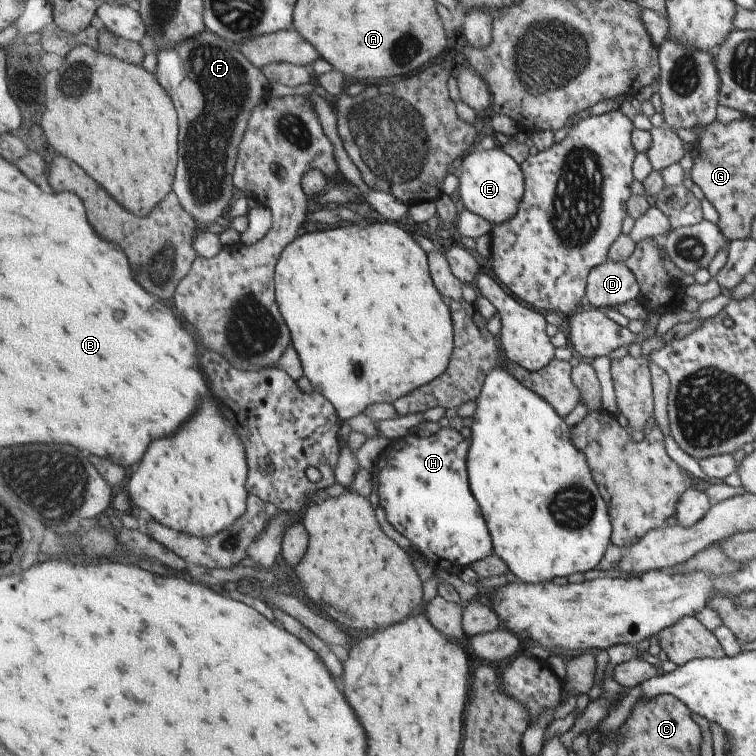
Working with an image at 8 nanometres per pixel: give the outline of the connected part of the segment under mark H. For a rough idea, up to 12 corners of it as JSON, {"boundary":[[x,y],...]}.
{"boundary":[[448,426],[392,441],[372,471],[390,525],[435,570],[495,550]]}

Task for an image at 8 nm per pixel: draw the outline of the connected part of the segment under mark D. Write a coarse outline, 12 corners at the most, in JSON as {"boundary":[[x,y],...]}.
{"boundary":[[608,260],[589,274],[585,303],[606,310],[635,301],[628,263]]}

